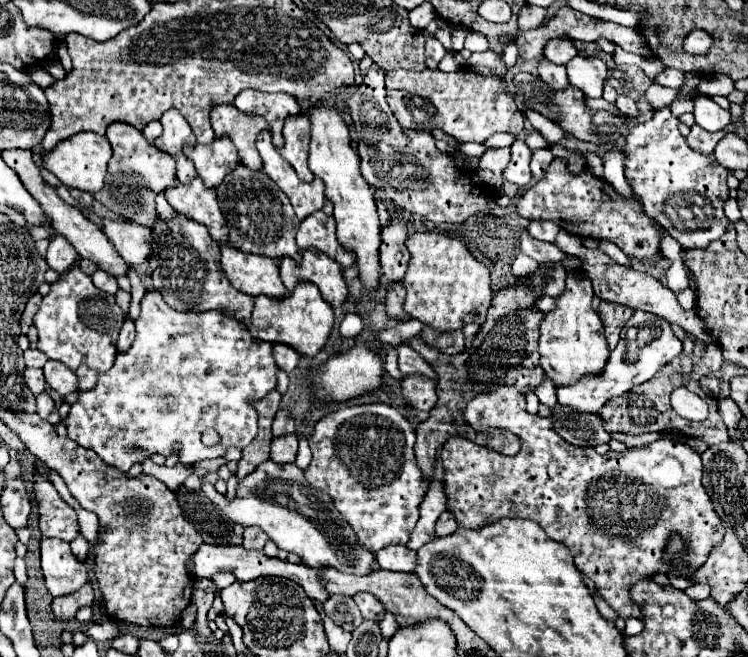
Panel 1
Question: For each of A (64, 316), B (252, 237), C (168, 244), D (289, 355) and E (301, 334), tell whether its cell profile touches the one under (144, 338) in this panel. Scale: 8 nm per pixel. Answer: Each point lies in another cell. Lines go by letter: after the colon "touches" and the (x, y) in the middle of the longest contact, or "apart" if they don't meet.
A: touches (112, 364)
B: apart
C: touches (193, 311)
D: touches (273, 359)
E: touches (255, 337)

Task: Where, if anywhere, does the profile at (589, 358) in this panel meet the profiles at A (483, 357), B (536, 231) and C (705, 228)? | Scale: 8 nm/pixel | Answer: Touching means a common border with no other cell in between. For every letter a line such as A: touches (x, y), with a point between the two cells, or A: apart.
A: touches (537, 347)
B: apart
C: apart

